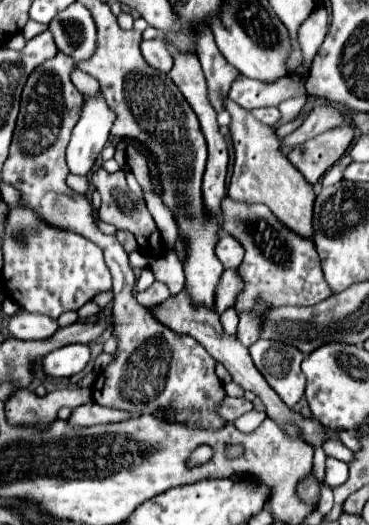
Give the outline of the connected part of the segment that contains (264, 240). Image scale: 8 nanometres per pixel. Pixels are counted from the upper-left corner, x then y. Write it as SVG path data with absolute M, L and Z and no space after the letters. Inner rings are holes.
M230 197L222 201L222 227L224 233L236 237L246 255L238 273L244 279L244 291L238 295L236 311L248 309L256 299L264 299L274 307L280 305L316 305L332 295L324 275L320 257L312 241L294 237L266 205L248 205L238 203Z

